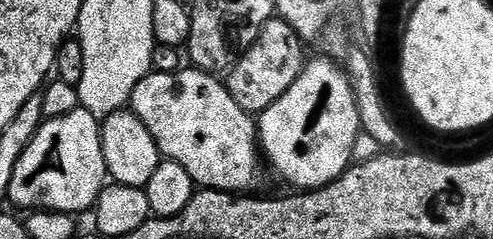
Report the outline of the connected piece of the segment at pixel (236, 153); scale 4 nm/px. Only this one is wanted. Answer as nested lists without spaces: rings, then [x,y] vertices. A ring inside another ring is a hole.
[[[177,69],[174,71],[156,71],[150,73],[138,85],[132,94],[130,110],[140,120],[150,137],[156,142],[161,156],[165,160],[182,165],[190,173],[197,188],[210,191],[231,191],[248,193],[260,179],[262,155],[258,150],[258,123],[249,112],[243,111],[230,97],[227,86],[220,83],[215,74],[195,69]]]

